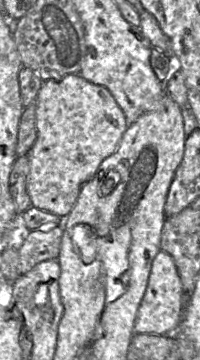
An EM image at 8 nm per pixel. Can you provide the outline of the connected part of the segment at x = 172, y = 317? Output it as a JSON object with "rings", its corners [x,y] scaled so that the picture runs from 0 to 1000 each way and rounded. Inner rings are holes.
{"rings":[[[815,694],[780,708],[750,756],[740,792],[700,842],[670,919],[685,928],[855,933],[910,889],[910,783],[865,717]]]}

